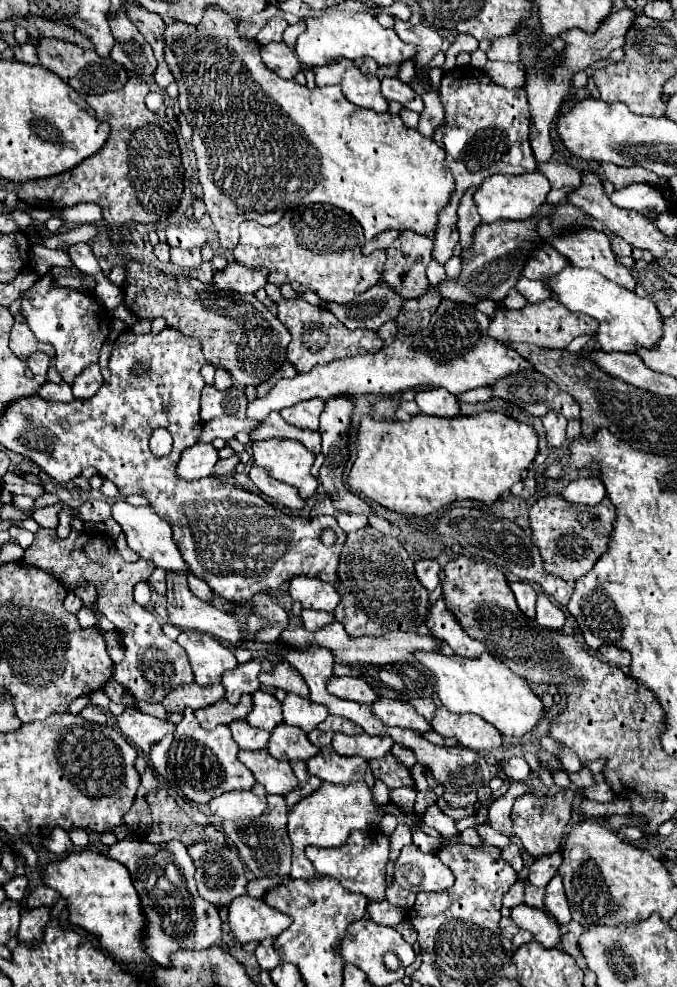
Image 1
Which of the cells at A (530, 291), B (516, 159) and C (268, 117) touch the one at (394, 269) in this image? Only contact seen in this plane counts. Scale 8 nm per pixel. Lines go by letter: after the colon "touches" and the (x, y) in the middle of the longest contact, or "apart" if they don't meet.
A: apart
B: touches (432, 248)
C: touches (416, 232)

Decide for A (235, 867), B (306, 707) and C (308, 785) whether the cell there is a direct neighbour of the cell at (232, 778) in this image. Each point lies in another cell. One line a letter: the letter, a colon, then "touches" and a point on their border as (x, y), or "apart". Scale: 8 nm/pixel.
A: apart
B: apart
C: apart

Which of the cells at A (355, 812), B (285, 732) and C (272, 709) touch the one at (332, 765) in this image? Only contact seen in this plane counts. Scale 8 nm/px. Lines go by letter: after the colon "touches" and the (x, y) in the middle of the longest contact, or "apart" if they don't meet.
A: touches (348, 783)
B: touches (313, 756)
C: apart

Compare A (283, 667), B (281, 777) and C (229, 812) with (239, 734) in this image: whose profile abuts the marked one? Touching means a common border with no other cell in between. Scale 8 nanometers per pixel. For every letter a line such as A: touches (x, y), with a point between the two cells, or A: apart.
A: apart
B: touches (254, 749)
C: apart

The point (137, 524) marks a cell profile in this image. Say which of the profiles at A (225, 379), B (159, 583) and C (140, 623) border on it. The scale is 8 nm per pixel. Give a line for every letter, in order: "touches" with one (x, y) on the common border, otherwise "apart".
A: apart
B: touches (161, 569)
C: touches (149, 560)

